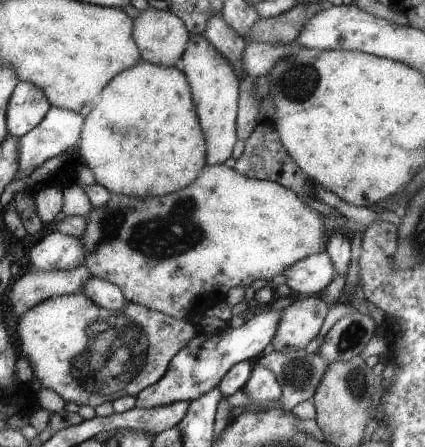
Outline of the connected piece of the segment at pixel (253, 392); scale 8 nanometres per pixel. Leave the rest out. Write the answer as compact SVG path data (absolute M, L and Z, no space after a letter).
M258 365L252 368L252 377L248 379L243 390L248 395L250 403L242 405L242 407L233 407L228 415L228 421L236 419L244 411L257 409L258 405L264 405L268 401L278 401L282 395L282 387L280 387L276 375L270 369L258 367Z

